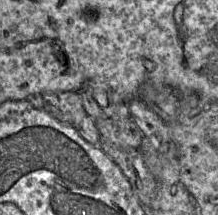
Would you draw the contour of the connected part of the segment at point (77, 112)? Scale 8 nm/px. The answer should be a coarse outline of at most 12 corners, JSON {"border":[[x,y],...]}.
{"border":[[76,91],[42,93],[42,108],[79,125],[87,115]]}

